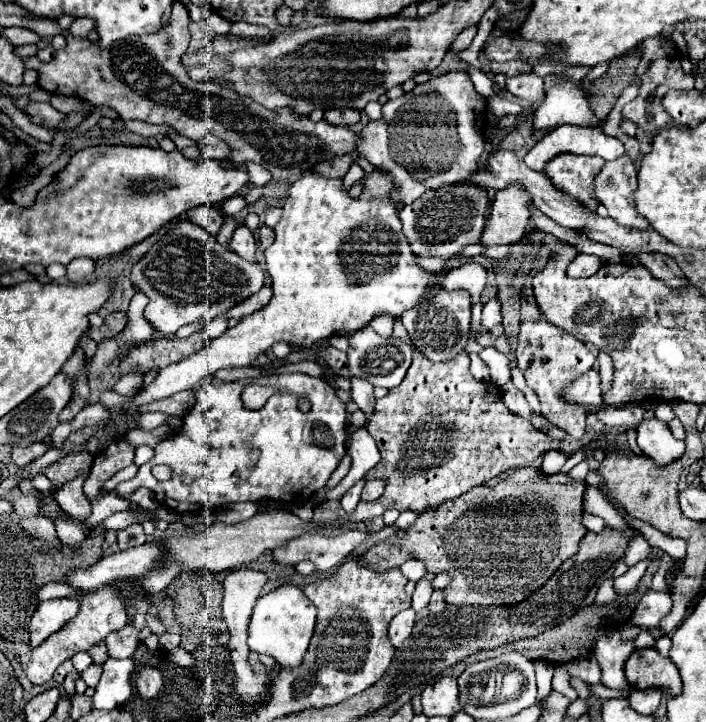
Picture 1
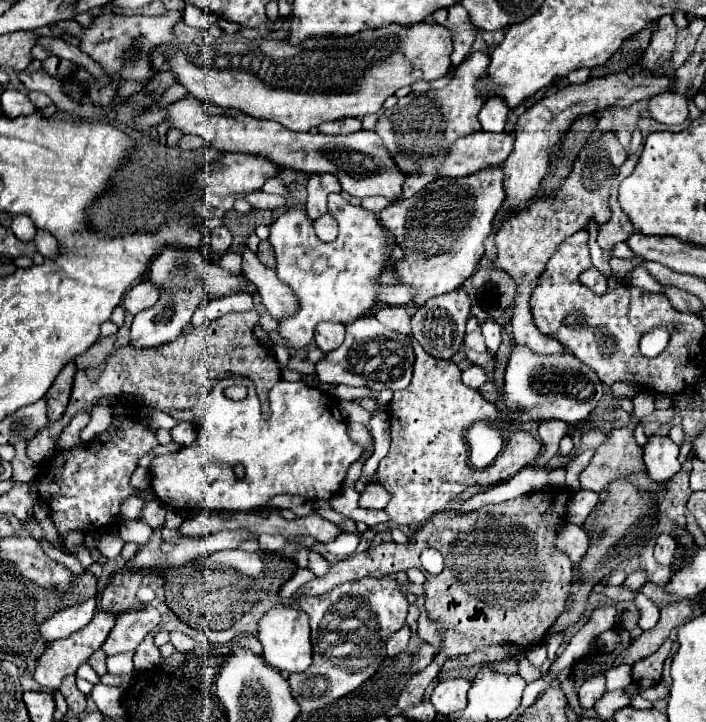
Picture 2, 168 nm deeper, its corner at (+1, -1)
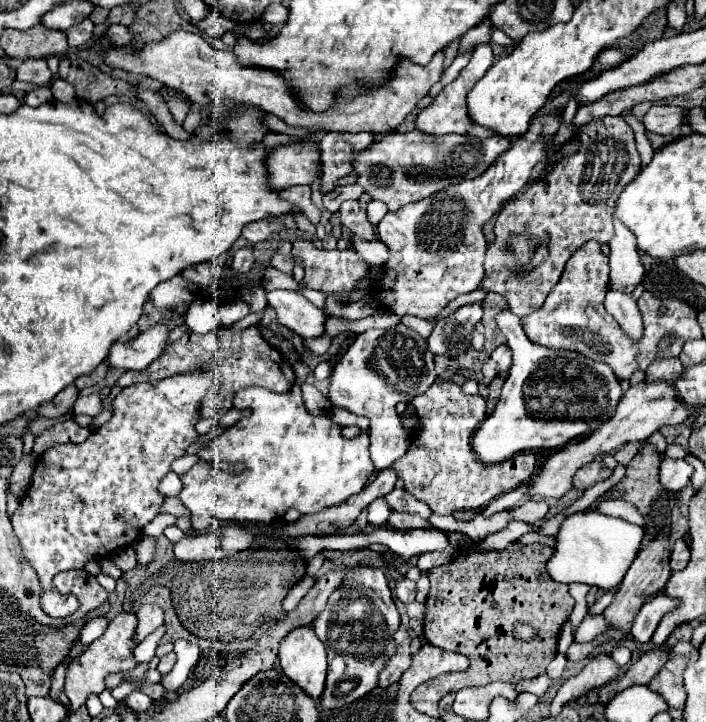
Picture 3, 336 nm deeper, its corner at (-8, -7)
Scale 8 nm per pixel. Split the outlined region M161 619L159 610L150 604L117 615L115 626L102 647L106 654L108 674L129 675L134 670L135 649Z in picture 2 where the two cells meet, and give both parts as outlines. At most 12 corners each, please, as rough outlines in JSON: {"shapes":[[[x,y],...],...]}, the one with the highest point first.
{"shapes":[[[150,604],[117,615],[106,656],[135,653],[158,626]],[[134,653],[106,656],[108,674],[129,675]]]}

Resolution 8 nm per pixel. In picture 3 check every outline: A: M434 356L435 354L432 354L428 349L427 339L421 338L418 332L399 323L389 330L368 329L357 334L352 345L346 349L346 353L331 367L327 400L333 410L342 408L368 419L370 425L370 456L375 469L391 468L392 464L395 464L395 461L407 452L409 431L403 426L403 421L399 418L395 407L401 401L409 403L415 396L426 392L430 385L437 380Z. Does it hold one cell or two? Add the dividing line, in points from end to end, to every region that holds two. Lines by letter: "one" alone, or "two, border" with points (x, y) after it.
A: one

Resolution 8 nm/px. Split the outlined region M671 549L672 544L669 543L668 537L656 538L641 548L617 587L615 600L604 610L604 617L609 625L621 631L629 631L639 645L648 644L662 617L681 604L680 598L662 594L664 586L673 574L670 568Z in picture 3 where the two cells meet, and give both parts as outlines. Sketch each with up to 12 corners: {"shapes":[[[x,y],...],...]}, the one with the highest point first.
{"shapes":[[[672,544],[640,549],[604,610],[611,627],[629,631],[642,604],[673,574]],[[662,592],[648,598],[631,620],[629,632],[648,644],[662,617],[680,598]]]}

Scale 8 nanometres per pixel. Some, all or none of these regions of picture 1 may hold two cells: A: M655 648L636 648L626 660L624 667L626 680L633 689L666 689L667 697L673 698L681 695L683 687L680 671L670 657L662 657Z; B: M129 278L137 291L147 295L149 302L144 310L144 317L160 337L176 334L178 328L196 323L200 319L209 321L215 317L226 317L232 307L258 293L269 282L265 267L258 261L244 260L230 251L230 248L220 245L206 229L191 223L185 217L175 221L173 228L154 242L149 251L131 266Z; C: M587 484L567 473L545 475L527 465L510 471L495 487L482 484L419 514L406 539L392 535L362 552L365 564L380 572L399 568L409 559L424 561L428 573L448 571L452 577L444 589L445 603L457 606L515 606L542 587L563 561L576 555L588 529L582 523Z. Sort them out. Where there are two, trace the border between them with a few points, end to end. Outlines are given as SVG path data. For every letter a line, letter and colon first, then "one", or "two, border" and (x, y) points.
A: one
B: one
C: one

